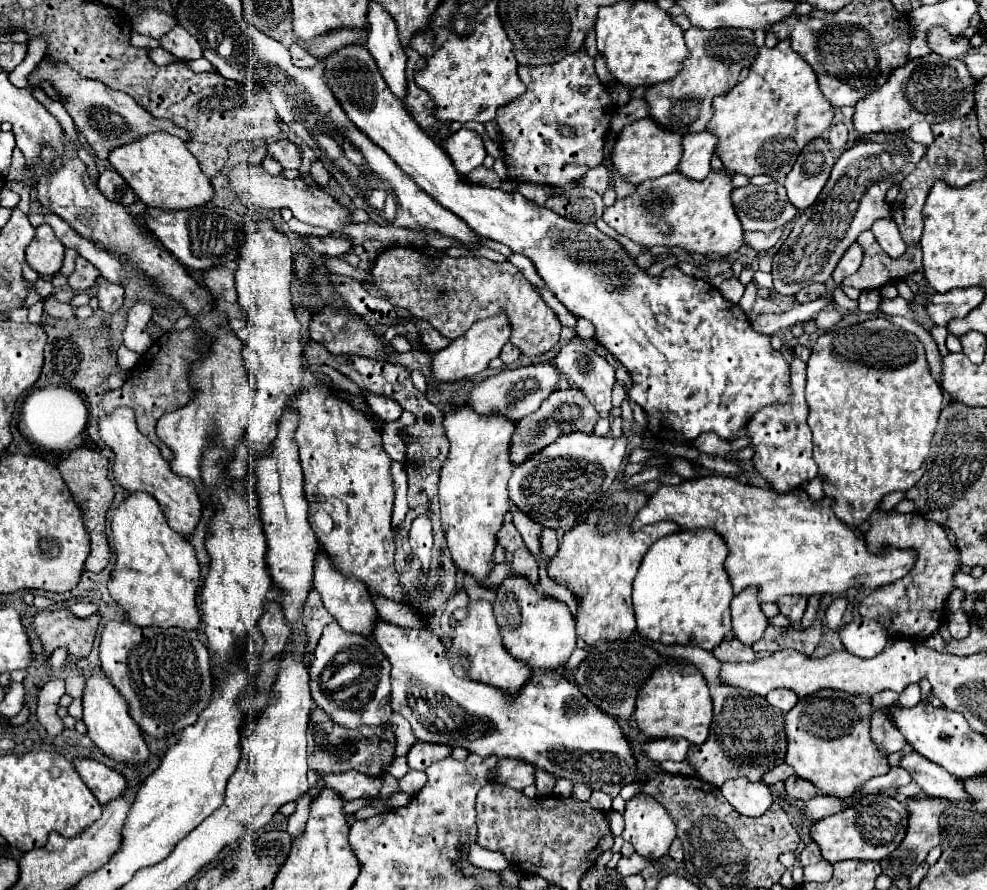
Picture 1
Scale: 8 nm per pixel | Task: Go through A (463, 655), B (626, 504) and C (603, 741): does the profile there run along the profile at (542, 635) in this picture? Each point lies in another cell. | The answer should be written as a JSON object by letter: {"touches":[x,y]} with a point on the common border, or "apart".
{"A":{"touches":[502,642]},"B":{"touches":[575,628]},"C":{"touches":[546,670]}}

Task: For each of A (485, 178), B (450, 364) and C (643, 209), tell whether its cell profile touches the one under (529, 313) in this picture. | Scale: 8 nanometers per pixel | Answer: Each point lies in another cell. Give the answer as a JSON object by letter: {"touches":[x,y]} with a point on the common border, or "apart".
{"A":"apart","B":{"touches":[486,318]},"C":"apart"}

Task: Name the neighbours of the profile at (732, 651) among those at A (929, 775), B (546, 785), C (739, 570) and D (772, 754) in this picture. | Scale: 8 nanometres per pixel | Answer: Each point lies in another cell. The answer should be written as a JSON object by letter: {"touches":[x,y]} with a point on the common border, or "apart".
{"A":"apart","B":"apart","C":"apart","D":{"touches":[716,656]}}

